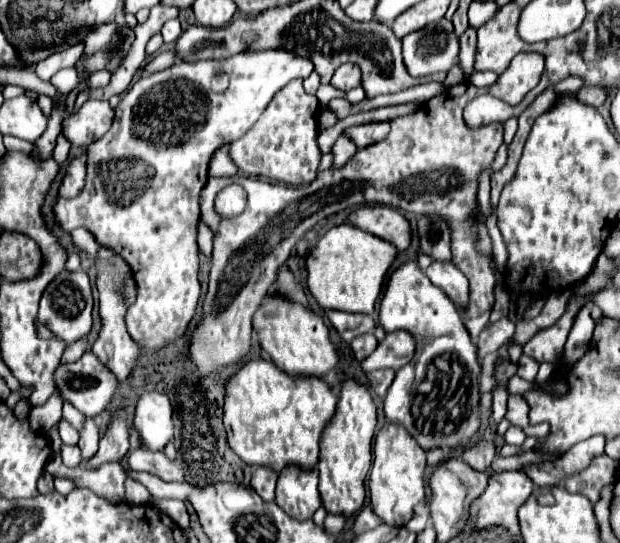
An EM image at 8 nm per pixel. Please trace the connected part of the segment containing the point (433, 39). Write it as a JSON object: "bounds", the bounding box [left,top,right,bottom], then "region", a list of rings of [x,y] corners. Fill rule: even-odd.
{"bounds":[402,18,460,76],"region":[[[442,18],[442,22],[428,24],[428,28],[408,34],[402,40],[402,50],[410,76],[448,72],[460,62],[458,36],[454,34],[452,22],[446,18]]]}

